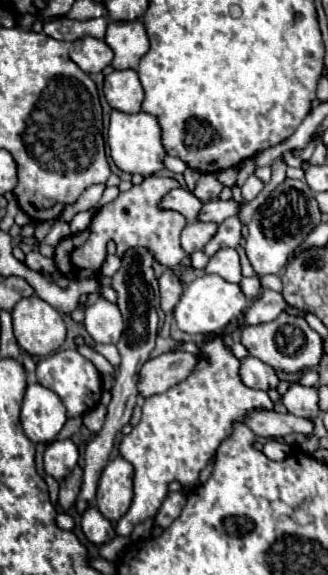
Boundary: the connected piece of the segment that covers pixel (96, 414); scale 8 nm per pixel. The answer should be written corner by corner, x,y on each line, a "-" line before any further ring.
103,404
95,406
93,410
89,410
85,416
83,416
83,424
91,430
91,432
99,432
103,422
105,422
105,414
107,414
107,408

